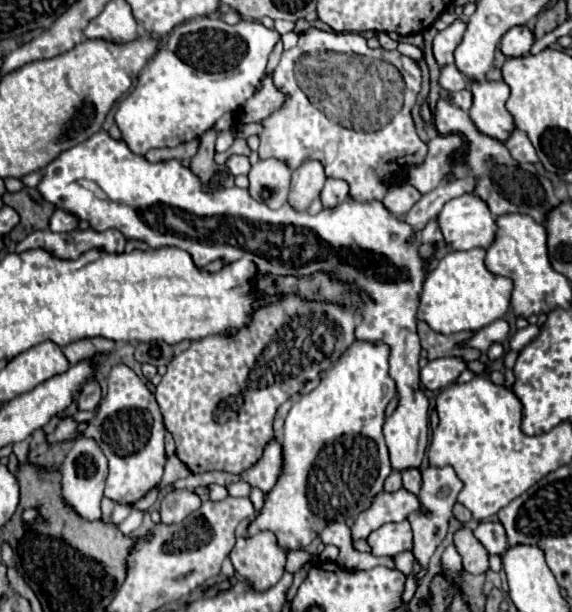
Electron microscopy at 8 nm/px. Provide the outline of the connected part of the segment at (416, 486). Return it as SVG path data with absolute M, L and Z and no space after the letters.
M410 468L410 470L404 470L402 474L402 482L404 482L404 488L412 494L420 494L420 482L422 482L422 476L420 476L420 470L416 468Z

